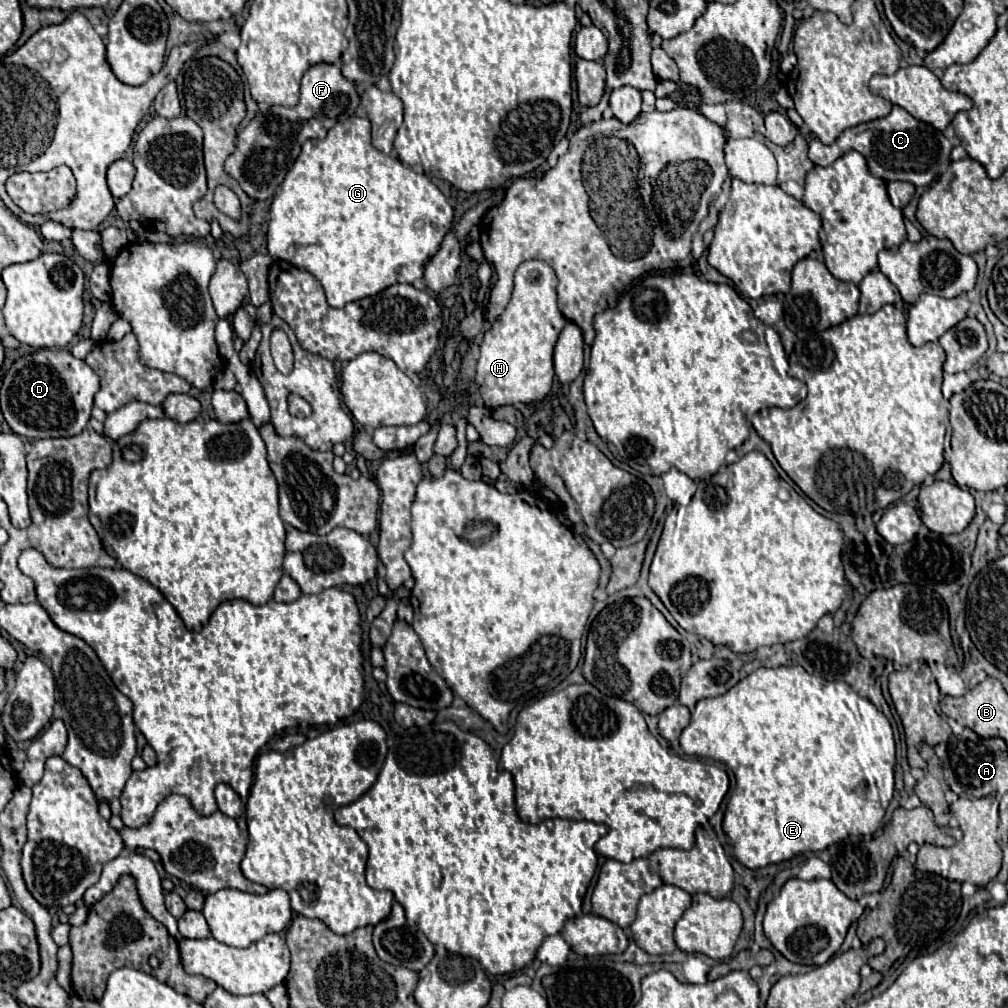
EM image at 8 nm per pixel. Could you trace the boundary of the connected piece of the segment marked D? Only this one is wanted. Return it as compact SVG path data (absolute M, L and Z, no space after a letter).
M41 349L17 359L7 371L1 385L1 411L17 435L29 439L73 437L89 423L97 391L99 377L85 361L75 359L69 351Z

